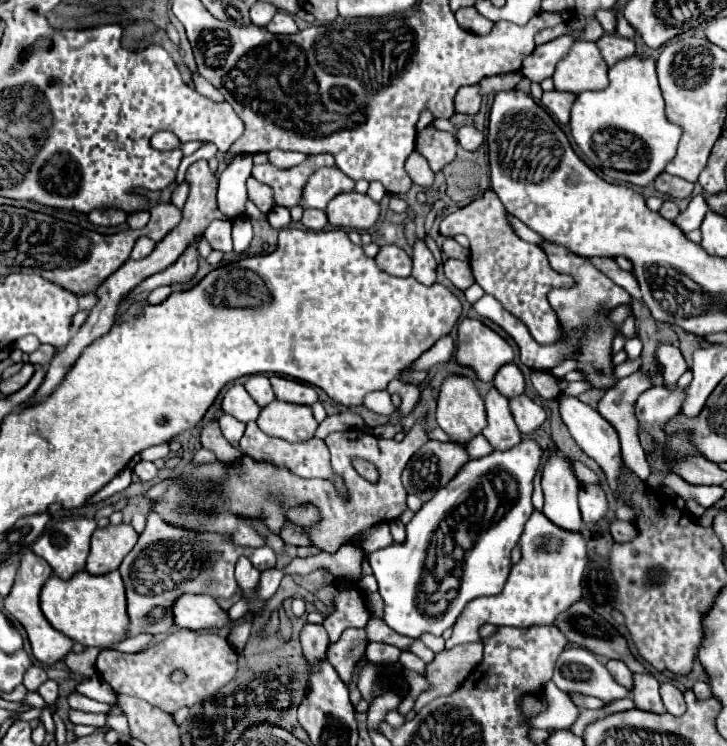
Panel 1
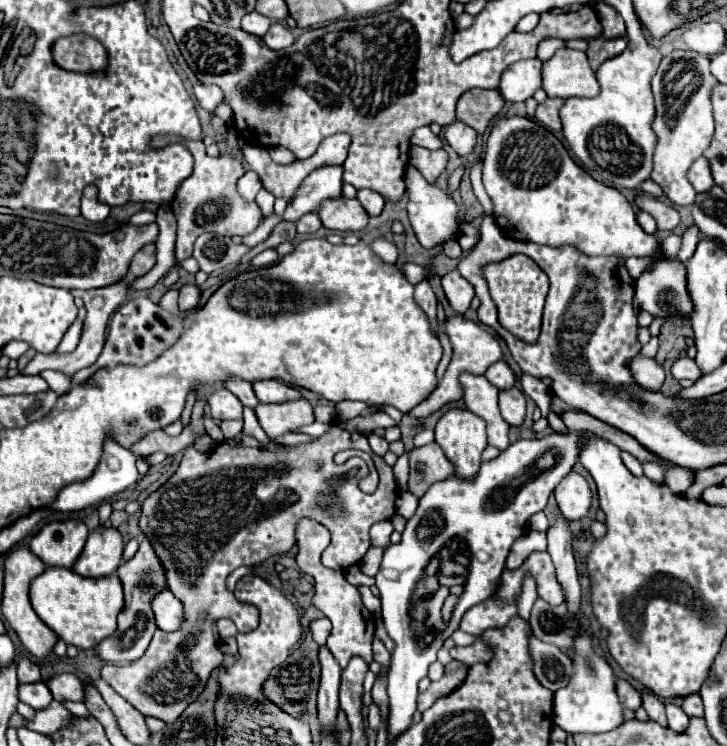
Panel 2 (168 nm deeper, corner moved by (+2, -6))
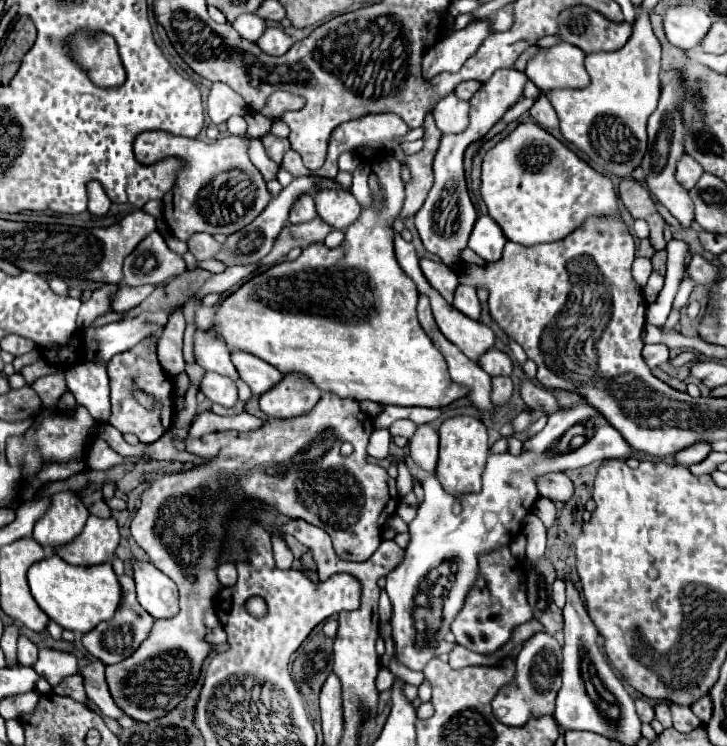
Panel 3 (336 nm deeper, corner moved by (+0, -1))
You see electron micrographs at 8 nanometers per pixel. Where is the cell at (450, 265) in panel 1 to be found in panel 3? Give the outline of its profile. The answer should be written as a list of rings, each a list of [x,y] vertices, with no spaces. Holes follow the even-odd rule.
[[[459,285],[457,287],[453,307],[457,307],[469,319],[475,319],[475,321],[481,319],[481,303],[477,301],[475,287],[471,287],[471,285]]]

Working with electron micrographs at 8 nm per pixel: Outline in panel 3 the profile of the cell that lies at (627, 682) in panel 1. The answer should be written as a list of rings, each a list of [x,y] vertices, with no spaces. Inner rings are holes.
[[[637,699],[637,701],[635,701],[635,707],[637,707],[637,713],[639,713],[639,717],[641,717],[641,721],[643,721],[643,723],[651,723],[651,721],[655,719],[653,707],[651,707],[647,701]]]

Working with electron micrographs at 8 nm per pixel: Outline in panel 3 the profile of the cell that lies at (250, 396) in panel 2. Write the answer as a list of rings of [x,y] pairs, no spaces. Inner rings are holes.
[[[197,329],[195,343],[193,343],[193,355],[195,355],[195,363],[201,365],[205,371],[227,375],[233,381],[239,379],[237,371],[233,369],[233,363],[229,361],[229,349],[221,335]]]

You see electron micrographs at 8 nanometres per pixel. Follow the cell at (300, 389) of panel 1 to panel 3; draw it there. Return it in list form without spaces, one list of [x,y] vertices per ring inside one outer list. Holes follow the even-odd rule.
[[[231,351],[231,361],[239,377],[251,387],[253,395],[261,395],[269,391],[283,377],[283,373],[277,371],[273,365],[245,351]]]

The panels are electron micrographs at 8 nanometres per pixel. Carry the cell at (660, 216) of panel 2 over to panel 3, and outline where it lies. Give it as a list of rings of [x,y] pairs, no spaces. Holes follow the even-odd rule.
[[[623,179],[619,185],[619,199],[627,207],[633,219],[643,219],[649,223],[649,241],[655,251],[665,249],[665,239],[663,239],[663,217],[655,209],[655,201],[651,193],[635,179]]]

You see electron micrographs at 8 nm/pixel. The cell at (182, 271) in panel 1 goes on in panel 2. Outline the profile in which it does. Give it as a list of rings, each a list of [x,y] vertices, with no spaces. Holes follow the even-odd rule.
[[[183,284],[179,288],[179,308],[181,308],[181,312],[195,308],[197,302],[199,302],[199,288],[193,286],[193,284]]]

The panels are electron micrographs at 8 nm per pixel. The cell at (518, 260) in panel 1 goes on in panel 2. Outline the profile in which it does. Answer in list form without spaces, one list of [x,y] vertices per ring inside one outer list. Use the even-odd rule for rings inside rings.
[[[511,254],[505,260],[489,262],[481,270],[483,278],[487,280],[491,298],[497,304],[499,310],[499,324],[515,334],[523,342],[535,342],[541,334],[541,314],[543,314],[543,302],[547,296],[549,280],[547,274],[525,254]]]

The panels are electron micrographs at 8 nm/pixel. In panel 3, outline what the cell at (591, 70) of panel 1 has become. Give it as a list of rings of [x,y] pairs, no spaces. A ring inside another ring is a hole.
[[[555,43],[553,47],[539,49],[527,63],[525,75],[541,91],[587,87],[589,75],[583,67],[585,53],[569,43]]]

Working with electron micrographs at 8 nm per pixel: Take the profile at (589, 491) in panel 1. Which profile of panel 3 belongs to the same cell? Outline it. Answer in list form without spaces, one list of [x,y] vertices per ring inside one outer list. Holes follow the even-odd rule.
[[[547,473],[535,479],[537,491],[541,497],[549,497],[551,501],[565,503],[573,495],[573,483],[565,473]]]

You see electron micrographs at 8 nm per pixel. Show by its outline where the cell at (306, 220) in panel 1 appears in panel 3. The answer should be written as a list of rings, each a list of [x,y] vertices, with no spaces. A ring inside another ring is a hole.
[[[305,193],[293,203],[293,209],[289,211],[289,221],[291,223],[303,223],[303,221],[311,221],[313,217],[317,217],[315,201],[309,193]]]

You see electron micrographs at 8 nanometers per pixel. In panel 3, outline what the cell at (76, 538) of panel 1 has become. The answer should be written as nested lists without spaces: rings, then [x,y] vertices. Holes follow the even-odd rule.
[[[55,493],[49,511],[43,513],[43,517],[39,517],[33,527],[33,539],[43,547],[55,549],[75,539],[83,531],[87,517],[89,511],[81,503],[77,493]]]

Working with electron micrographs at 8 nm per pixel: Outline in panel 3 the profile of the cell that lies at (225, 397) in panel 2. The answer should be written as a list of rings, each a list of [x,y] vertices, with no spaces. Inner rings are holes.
[[[205,373],[199,385],[199,391],[211,399],[213,403],[219,403],[223,407],[231,407],[237,401],[237,387],[235,381],[219,375],[219,373]]]

